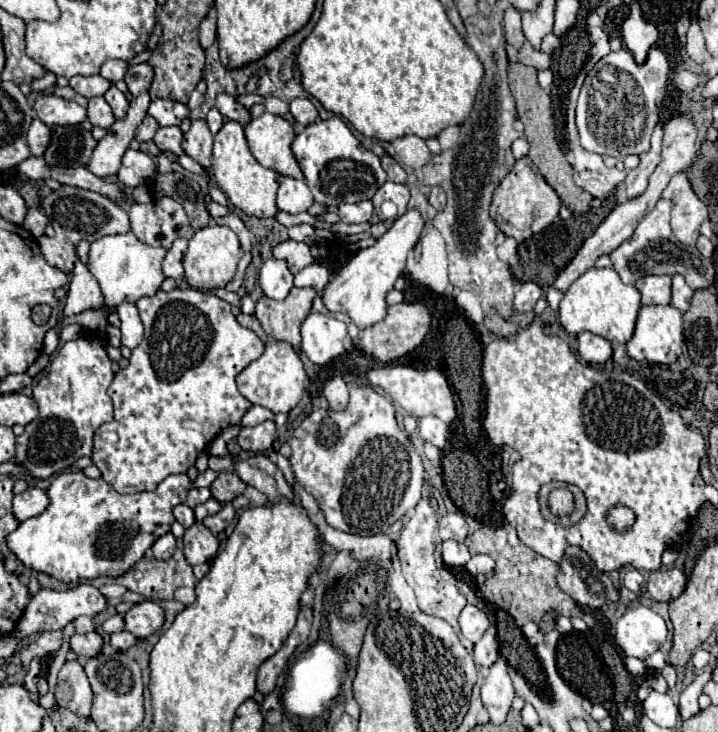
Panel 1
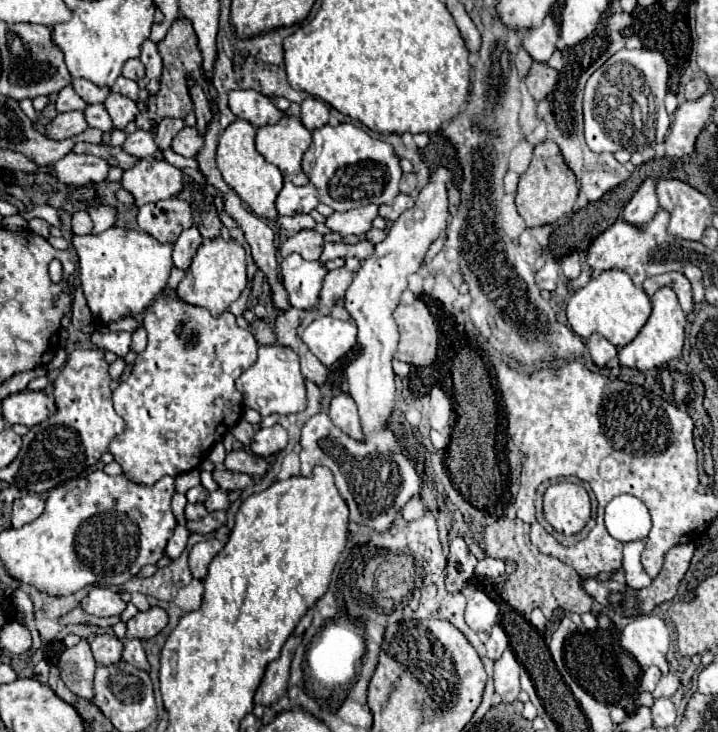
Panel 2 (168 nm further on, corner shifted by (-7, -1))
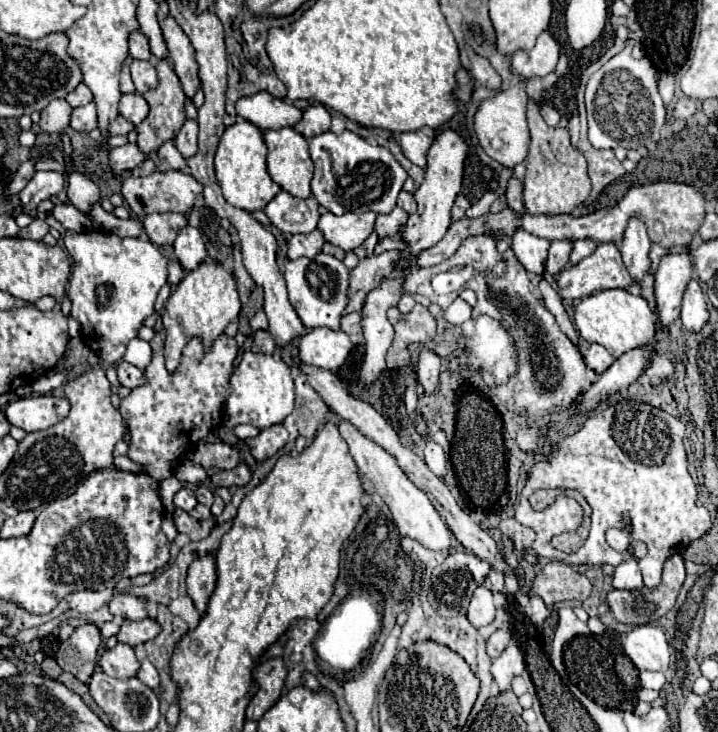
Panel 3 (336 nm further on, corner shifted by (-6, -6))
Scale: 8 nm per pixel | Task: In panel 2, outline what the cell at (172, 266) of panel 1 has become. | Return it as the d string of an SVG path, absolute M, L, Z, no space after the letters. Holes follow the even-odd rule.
M190 227L186 231L182 231L182 235L178 237L178 241L174 243L174 253L172 253L172 261L178 269L186 271L192 263L192 257L196 253L196 249L202 243L202 235L196 227Z

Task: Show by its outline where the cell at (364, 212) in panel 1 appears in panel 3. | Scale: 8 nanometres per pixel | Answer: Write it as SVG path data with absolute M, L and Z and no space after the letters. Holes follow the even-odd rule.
M327 212L321 216L317 228L325 234L327 242L349 252L349 250L355 250L357 246L361 246L361 242L365 242L367 236L373 232L375 216L377 214L373 214L373 212L365 212L365 214L347 212L343 216L335 216L335 214Z

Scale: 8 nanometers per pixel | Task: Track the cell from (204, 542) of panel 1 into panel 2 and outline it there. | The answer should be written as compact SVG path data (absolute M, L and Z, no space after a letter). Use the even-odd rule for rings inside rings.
M206 539L196 543L190 551L190 571L196 579L204 579L210 561L222 551L222 543L218 539Z

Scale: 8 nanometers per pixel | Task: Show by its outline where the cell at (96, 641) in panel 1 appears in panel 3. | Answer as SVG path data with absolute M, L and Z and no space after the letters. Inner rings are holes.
M117 644L111 650L105 650L99 658L101 670L111 678L133 678L139 670L139 660L135 658L135 652L127 644Z

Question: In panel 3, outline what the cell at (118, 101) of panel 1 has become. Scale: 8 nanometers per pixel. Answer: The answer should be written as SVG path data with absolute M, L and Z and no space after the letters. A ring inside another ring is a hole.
M131 56L125 58L123 62L123 68L121 68L121 92L127 94L127 92L135 92L135 86L133 86L133 80L131 80L131 74L129 74L129 64L133 62Z

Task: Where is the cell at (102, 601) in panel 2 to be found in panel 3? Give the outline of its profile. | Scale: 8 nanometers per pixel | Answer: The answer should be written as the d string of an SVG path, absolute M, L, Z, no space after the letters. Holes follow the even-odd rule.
M115 594L109 602L109 610L113 616L129 618L129 620L143 620L147 618L147 598L133 596L133 594Z

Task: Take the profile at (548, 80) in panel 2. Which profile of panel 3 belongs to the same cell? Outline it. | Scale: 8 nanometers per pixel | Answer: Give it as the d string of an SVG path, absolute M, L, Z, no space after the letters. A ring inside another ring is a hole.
M529 102L527 120L531 130L531 146L527 154L527 172L523 182L523 204L529 214L569 214L591 192L587 160L583 152L573 148L567 128L551 128L539 114L539 104Z

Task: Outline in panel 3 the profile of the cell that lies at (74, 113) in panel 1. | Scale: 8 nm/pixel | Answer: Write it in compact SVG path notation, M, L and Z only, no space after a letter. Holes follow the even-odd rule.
M119 116L119 118L115 118L115 120L113 120L113 126L109 128L109 132L111 132L113 136L115 136L115 134L129 134L133 128L135 128L135 124L133 124L131 120L127 120L127 118Z

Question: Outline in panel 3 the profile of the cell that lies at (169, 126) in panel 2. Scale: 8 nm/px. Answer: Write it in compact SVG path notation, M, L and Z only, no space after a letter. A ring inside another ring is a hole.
M171 140L165 142L165 144L157 150L157 156L159 156L159 166L157 166L157 170L161 170L161 172L185 168L185 158L179 154L179 150L173 146Z

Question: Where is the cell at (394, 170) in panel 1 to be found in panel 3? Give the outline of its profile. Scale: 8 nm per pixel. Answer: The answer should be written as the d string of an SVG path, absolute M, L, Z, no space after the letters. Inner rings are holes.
M401 190L399 198L397 198L397 206L403 208L407 214L415 214L415 212L417 212L417 204L415 204L413 194L409 194L409 192L405 192L405 190Z

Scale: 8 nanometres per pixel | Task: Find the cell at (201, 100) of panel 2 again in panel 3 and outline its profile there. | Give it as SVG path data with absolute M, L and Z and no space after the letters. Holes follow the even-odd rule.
M167 16L161 22L161 30L165 34L165 42L171 54L171 62L173 62L173 70L179 76L183 90L189 98L195 96L197 86L199 86L199 68L197 68L197 60L195 60L195 50L191 46L191 40L187 38L187 34L179 28L179 24L173 20L173 16Z

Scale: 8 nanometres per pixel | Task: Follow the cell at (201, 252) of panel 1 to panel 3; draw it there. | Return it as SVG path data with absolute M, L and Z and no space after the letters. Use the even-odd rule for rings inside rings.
M207 260L199 268L191 270L177 286L177 290L169 296L165 304L163 314L163 330L165 330L165 368L169 372L175 372L181 362L181 352L185 344L191 338L199 338L205 350L211 350L213 342L225 332L231 320L237 318L241 310L237 284L231 272L227 272L223 266L217 266L217 262Z

